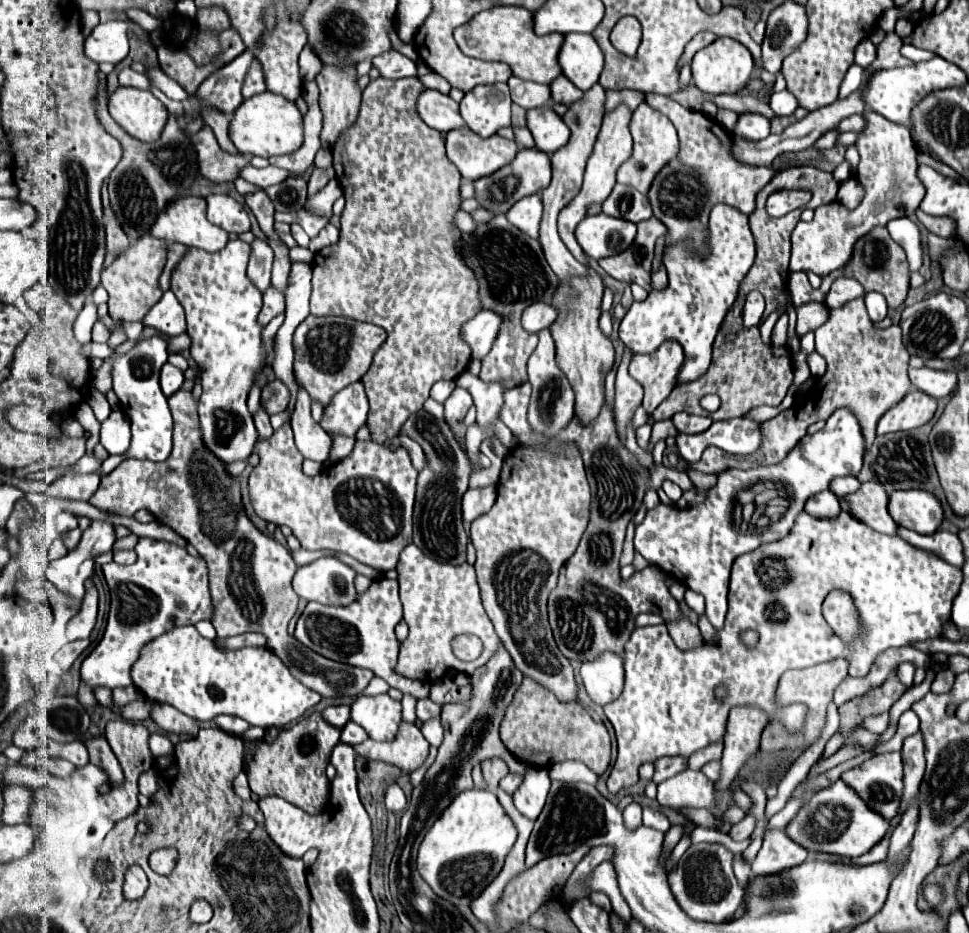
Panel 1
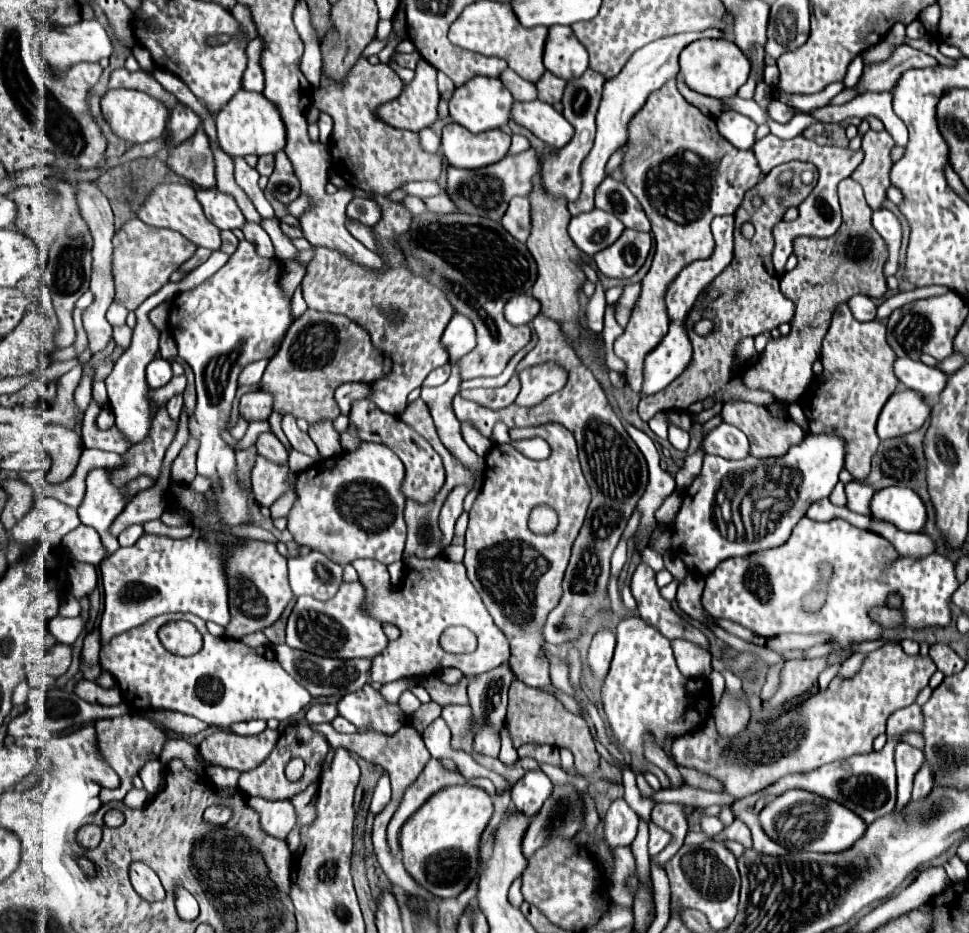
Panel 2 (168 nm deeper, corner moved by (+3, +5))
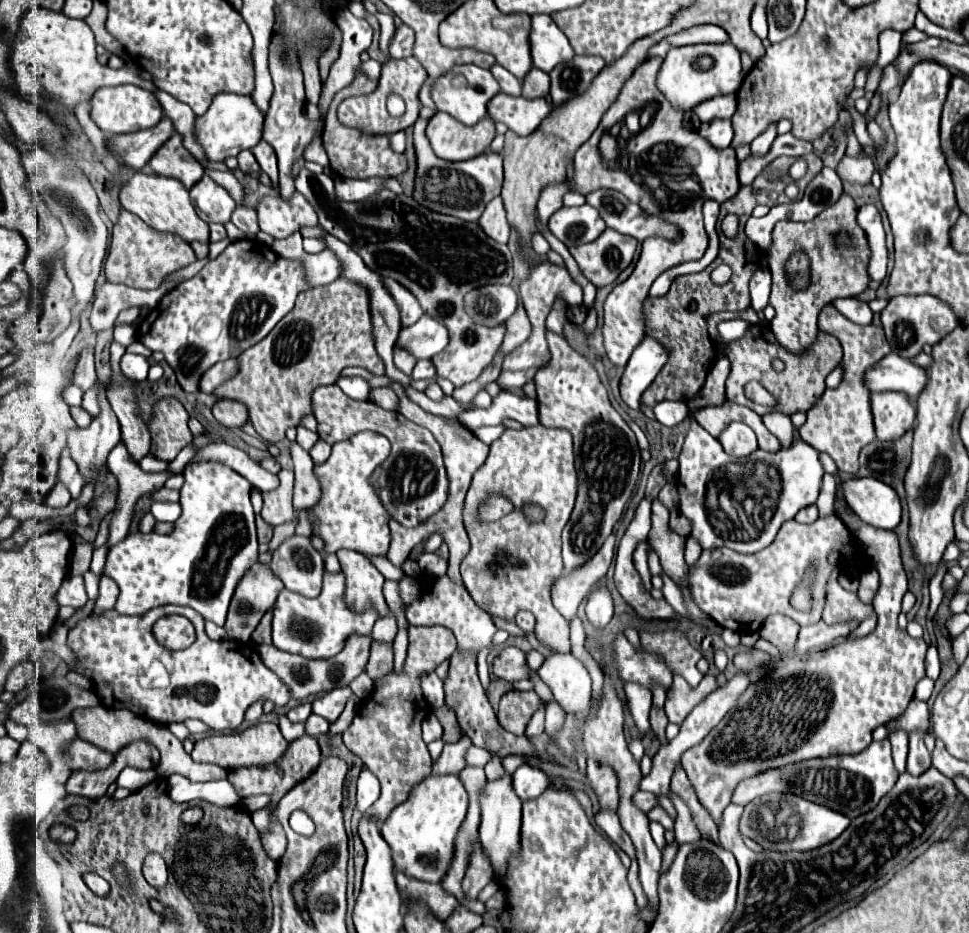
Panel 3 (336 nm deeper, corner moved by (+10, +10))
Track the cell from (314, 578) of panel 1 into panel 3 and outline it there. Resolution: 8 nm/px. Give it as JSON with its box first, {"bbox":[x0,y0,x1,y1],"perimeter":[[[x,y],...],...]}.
{"bbox":[272,537,324,597],"perimeter":[[[308,537],[286,539],[272,557],[272,571],[282,583],[304,597],[318,597],[322,591],[324,557],[310,545]]]}

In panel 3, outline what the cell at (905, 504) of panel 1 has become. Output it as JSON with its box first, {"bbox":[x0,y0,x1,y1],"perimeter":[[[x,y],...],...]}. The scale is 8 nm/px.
{"bbox":[844,479,902,529],"perimeter":[[[876,479],[844,481],[848,507],[868,525],[876,529],[896,529],[902,519],[902,503],[898,493]]]}

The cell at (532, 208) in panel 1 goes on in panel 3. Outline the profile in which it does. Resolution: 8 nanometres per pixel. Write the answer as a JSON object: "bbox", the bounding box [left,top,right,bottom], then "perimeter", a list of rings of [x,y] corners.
{"bbox":[480,197,510,243],"perimeter":[[[496,197],[486,205],[484,215],[480,217],[480,227],[484,227],[484,233],[488,233],[488,237],[492,237],[494,241],[508,243],[510,225],[506,219],[506,209],[502,203],[502,197]]]}

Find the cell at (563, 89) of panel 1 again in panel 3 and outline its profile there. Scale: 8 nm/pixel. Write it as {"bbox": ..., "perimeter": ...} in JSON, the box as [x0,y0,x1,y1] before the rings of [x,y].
{"bbox":[522,69,550,99],"perimeter":[[[530,69],[530,73],[522,81],[522,97],[526,99],[538,99],[546,97],[550,91],[550,75],[540,69]]]}

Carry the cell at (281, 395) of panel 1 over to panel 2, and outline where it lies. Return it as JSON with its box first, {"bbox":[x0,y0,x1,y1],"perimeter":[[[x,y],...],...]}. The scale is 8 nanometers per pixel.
{"bbox":[239,390,273,422],"perimeter":[[[251,390],[247,394],[241,396],[239,400],[239,414],[247,420],[247,422],[255,422],[255,420],[267,420],[273,408],[273,398],[267,392],[261,390]]]}

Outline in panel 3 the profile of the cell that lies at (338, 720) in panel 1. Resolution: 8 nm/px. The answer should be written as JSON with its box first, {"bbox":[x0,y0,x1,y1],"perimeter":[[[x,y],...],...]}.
{"bbox":[288,701,312,721],"perimeter":[[[308,701],[300,703],[298,707],[288,711],[288,719],[290,721],[306,721],[310,715],[312,715],[312,703],[308,703]]]}

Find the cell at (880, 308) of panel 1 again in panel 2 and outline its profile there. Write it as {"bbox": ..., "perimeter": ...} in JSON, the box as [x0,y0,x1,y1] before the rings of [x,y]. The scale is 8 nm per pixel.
{"bbox":[847,296,877,322],"perimeter":[[[867,296],[849,298],[847,306],[849,306],[849,310],[851,310],[851,314],[853,314],[855,320],[859,320],[859,322],[875,320],[875,310],[877,310],[877,306],[875,306],[875,302],[873,302],[871,298],[867,298]]]}

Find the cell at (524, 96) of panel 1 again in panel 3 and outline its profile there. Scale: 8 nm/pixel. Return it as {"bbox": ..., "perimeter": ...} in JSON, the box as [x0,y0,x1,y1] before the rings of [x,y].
{"bbox":[490,65,522,97],"perimeter":[[[494,65],[490,71],[496,77],[496,81],[500,83],[500,87],[502,87],[504,93],[514,95],[514,97],[518,97],[522,93],[522,83],[510,71],[506,71],[502,65]]]}

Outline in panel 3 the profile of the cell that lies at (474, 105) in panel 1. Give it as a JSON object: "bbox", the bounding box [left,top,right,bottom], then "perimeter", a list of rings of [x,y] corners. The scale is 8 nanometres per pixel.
{"bbox":[432,65,500,125],"perimeter":[[[458,65],[450,73],[438,77],[432,87],[432,99],[438,111],[444,111],[464,125],[476,125],[480,119],[488,117],[488,101],[500,93],[500,85],[490,71],[476,65]]]}

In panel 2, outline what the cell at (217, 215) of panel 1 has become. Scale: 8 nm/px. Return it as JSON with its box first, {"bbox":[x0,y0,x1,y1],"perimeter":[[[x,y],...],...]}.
{"bbox":[197,188,245,230],"perimeter":[[[217,188],[209,190],[197,190],[197,200],[203,206],[205,216],[219,228],[219,230],[235,230],[245,224],[245,218],[235,202],[225,192],[219,192]]]}

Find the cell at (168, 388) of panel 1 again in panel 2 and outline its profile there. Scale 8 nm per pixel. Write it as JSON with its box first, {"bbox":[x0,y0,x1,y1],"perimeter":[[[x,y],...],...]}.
{"bbox":[145,358,173,388],"perimeter":[[[163,358],[151,360],[151,362],[147,364],[145,374],[147,374],[147,386],[151,386],[151,388],[161,388],[161,386],[165,386],[165,384],[171,380],[171,376],[173,376],[171,364],[169,364],[167,360],[163,360]]]}

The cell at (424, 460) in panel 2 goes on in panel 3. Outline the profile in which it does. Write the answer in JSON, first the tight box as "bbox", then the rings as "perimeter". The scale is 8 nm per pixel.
{"bbox":[312,385,448,527],"perimeter":[[[326,385],[316,389],[312,403],[314,417],[318,419],[318,435],[330,445],[350,439],[364,429],[380,433],[390,441],[392,453],[376,471],[374,485],[392,519],[404,523],[406,527],[416,527],[444,505],[448,493],[448,477],[442,463],[440,445],[428,429],[408,421],[406,417],[400,417],[400,413],[396,411],[384,411],[370,401],[350,399],[338,385]]]}

